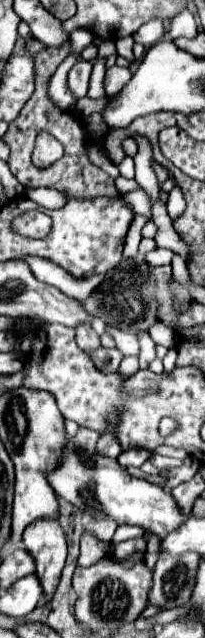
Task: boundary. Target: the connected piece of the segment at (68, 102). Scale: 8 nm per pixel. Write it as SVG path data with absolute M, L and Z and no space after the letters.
M65 61L57 67L57 71L55 71L55 75L51 77L51 81L49 81L49 87L47 87L47 93L49 93L49 99L51 99L51 103L55 103L59 109L63 109L63 111L73 111L73 107L75 107L75 97L71 95L71 91L65 87L65 83L67 83L67 73L69 73L69 69L71 69L73 65L65 65Z

